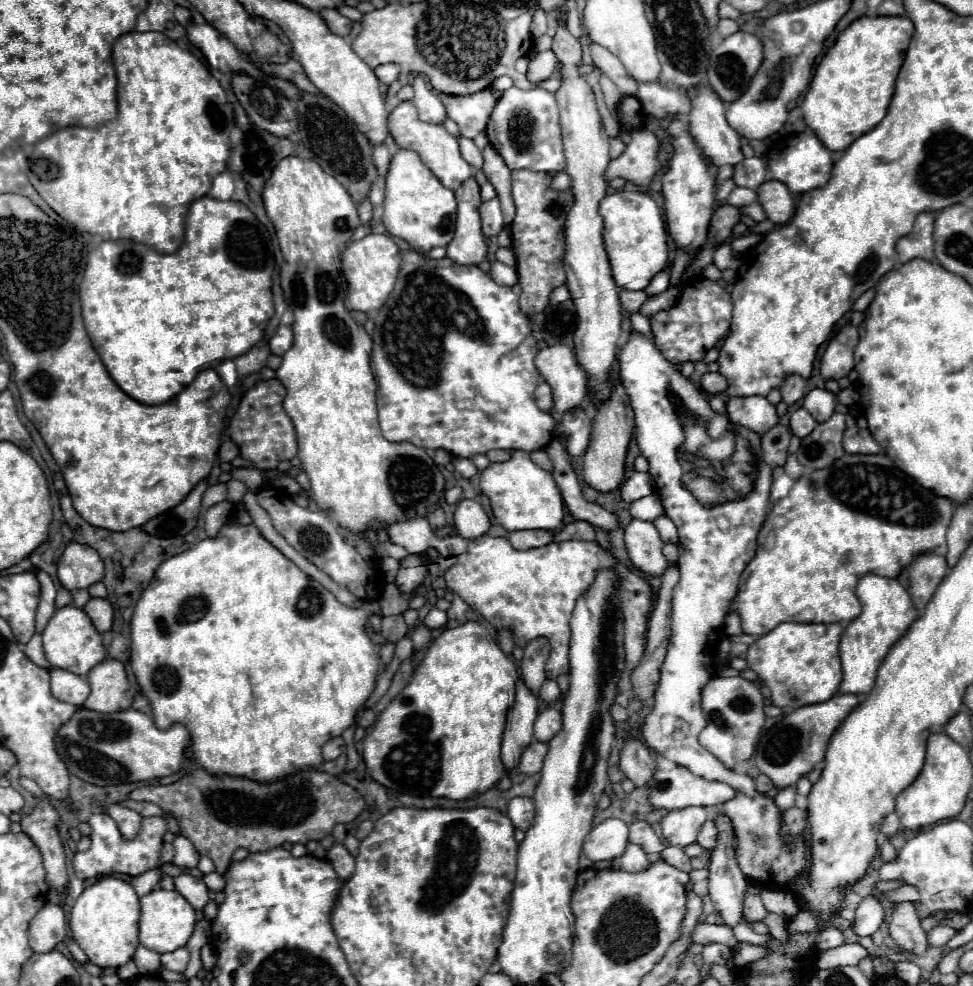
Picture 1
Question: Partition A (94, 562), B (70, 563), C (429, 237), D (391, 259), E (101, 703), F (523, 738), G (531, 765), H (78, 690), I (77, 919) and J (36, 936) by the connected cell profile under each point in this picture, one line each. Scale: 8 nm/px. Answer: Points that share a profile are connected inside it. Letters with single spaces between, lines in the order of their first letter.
A B
C
D
E
F
G
H
I
J

